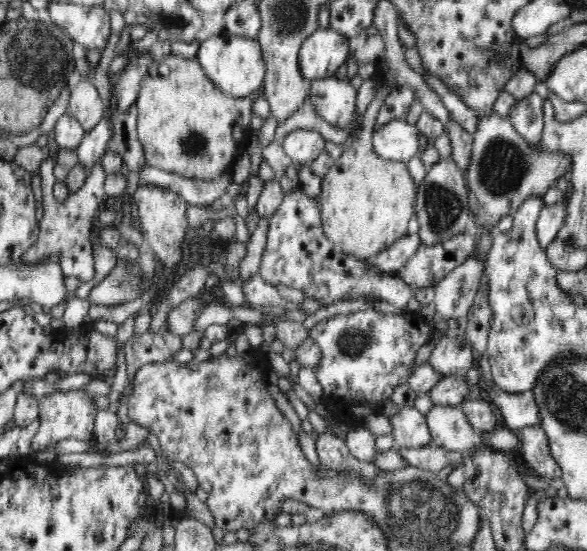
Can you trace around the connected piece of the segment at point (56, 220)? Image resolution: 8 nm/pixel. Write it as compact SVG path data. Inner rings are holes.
M57 157L43 159L41 167L39 167L39 175L41 177L42 188L42 207L44 209L43 218L40 220L40 234L37 241L20 257L20 261L25 265L37 265L41 261L45 261L47 257L56 255L61 266L64 277L77 277L81 282L89 281L94 273L93 252L91 249L90 232L91 226L95 223L95 213L99 209L99 203L103 201L103 195L106 194L104 189L104 180L107 176L101 159L95 162L92 170L88 171L86 182L74 196L64 201L58 202L53 196L53 185L55 185L55 167Z

